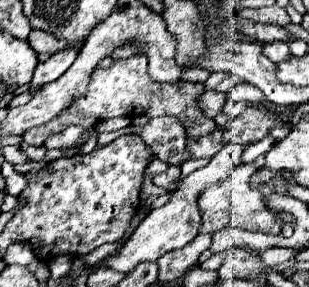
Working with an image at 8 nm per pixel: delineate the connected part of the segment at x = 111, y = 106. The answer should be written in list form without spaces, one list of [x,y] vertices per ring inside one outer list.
[[[133,55],[127,59],[115,59],[109,67],[97,67],[91,73],[89,89],[85,95],[77,97],[65,113],[59,113],[53,121],[39,125],[37,129],[29,129],[29,133],[23,135],[25,143],[29,145],[43,145],[45,139],[53,133],[59,133],[61,129],[69,125],[93,125],[103,119],[111,117],[131,117],[131,115],[149,115],[149,117],[161,117],[161,115],[173,115],[177,117],[185,129],[187,137],[195,135],[209,135],[215,129],[215,121],[209,119],[203,109],[199,107],[199,97],[203,93],[201,83],[155,83],[147,75],[147,55]]]

